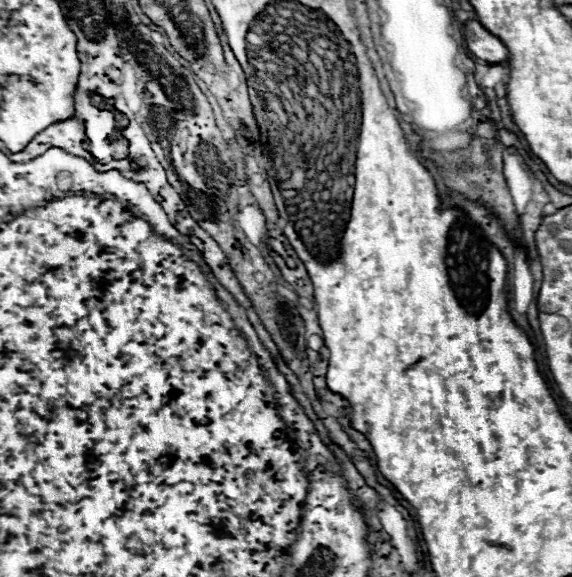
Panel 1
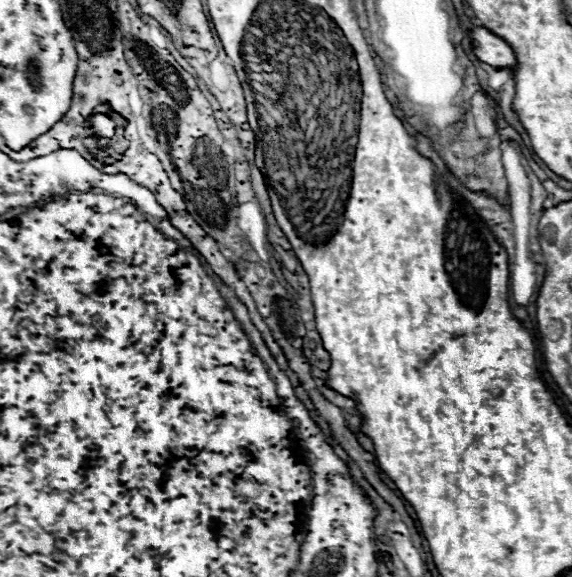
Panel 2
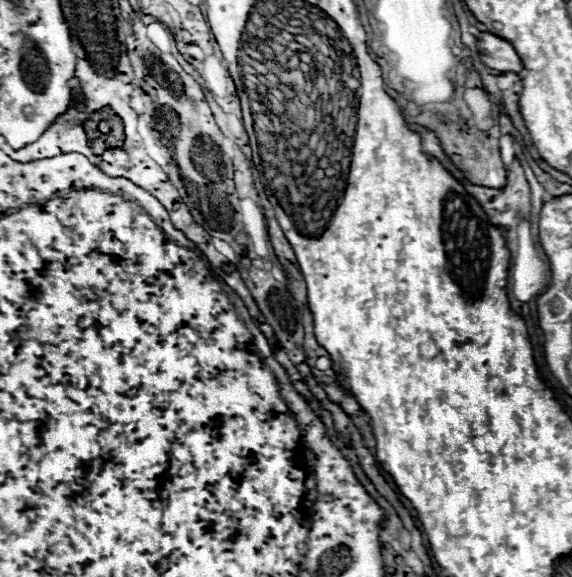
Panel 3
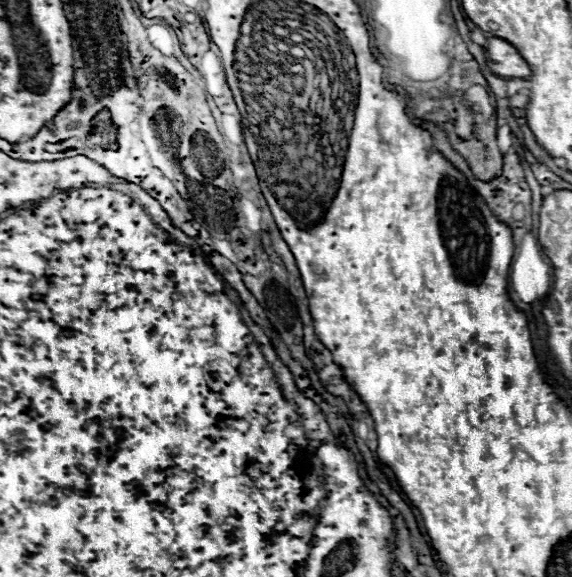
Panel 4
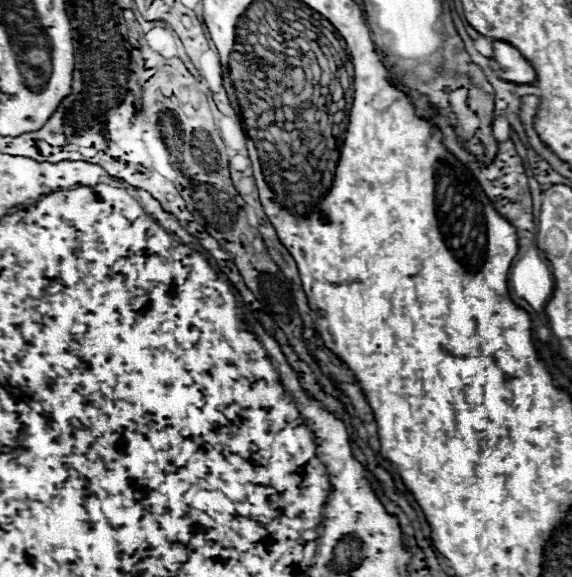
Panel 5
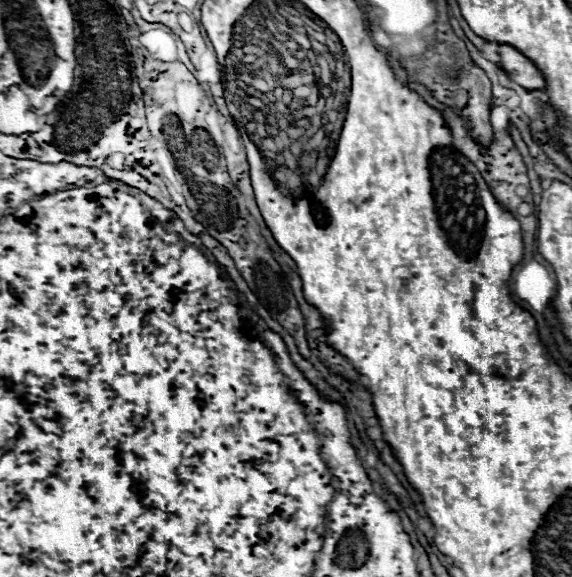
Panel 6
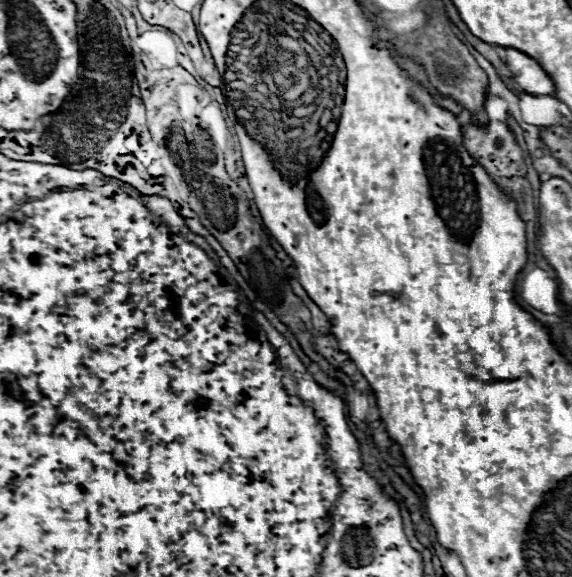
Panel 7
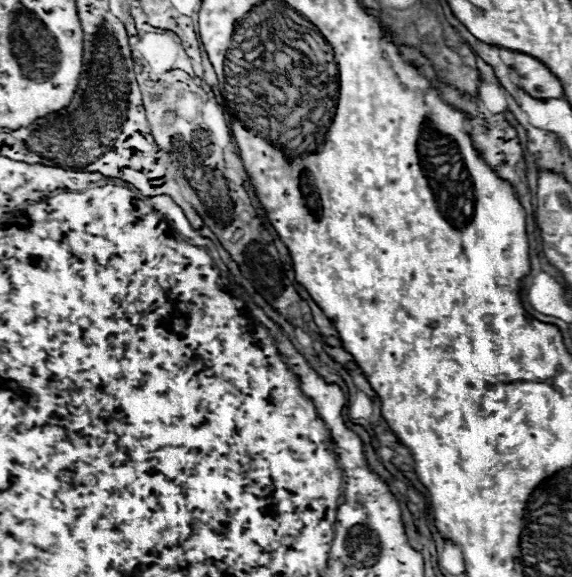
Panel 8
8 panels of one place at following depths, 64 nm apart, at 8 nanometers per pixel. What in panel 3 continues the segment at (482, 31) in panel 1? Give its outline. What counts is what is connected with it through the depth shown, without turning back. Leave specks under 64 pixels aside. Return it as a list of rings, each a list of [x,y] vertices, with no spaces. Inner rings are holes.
[[[480,32],[476,42],[478,42],[478,56],[488,68],[498,70],[498,72],[516,72],[516,74],[524,70],[520,56],[516,54],[510,42],[490,32]]]

